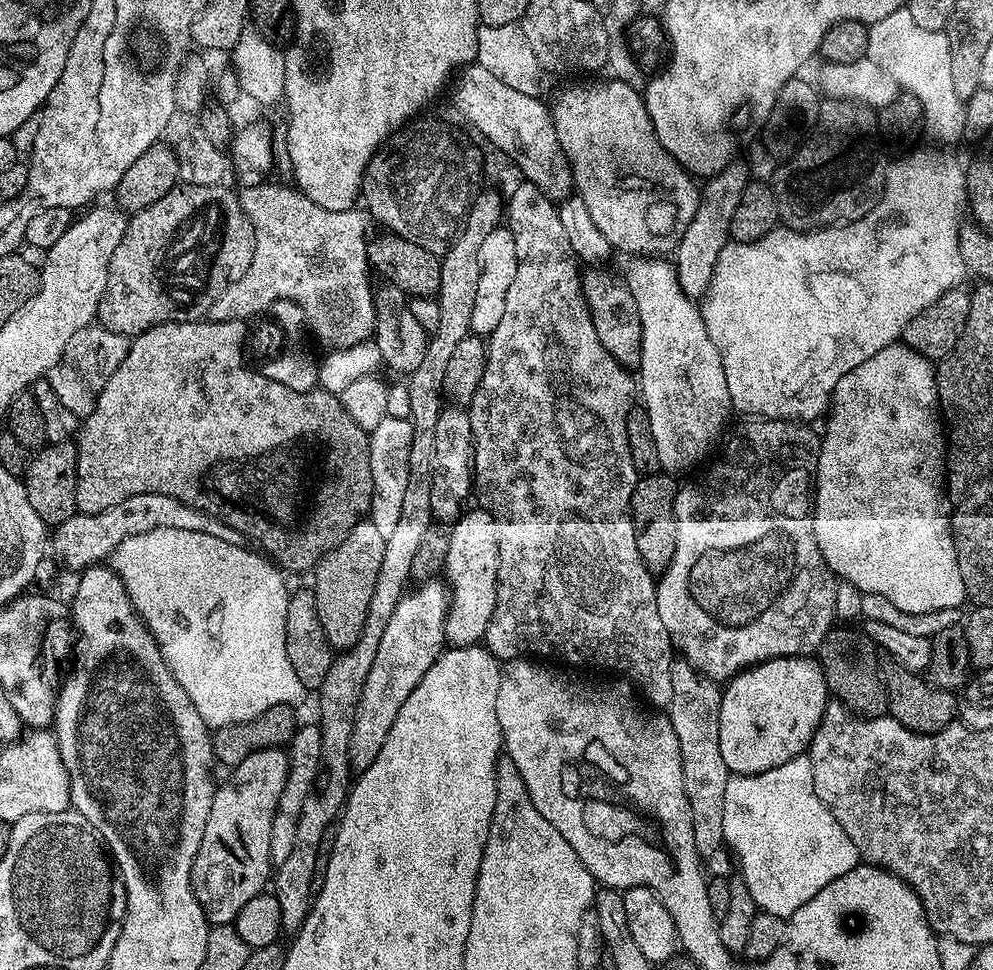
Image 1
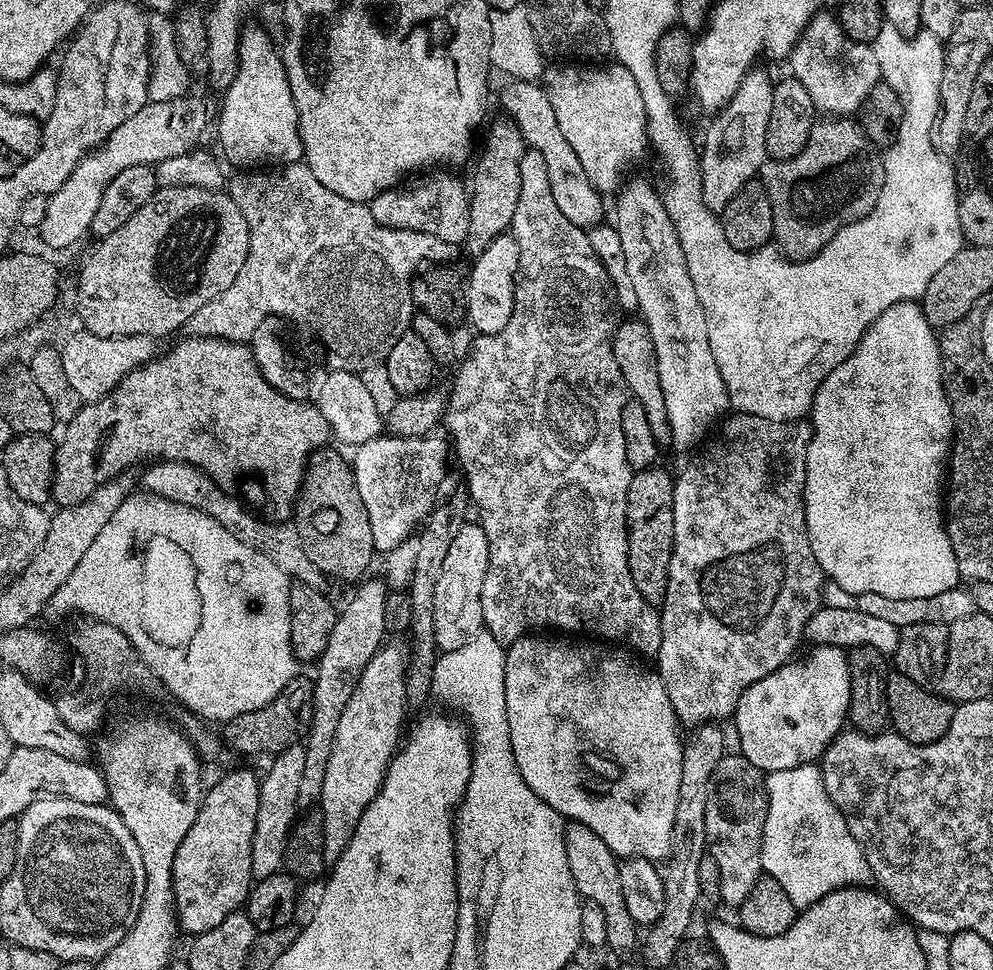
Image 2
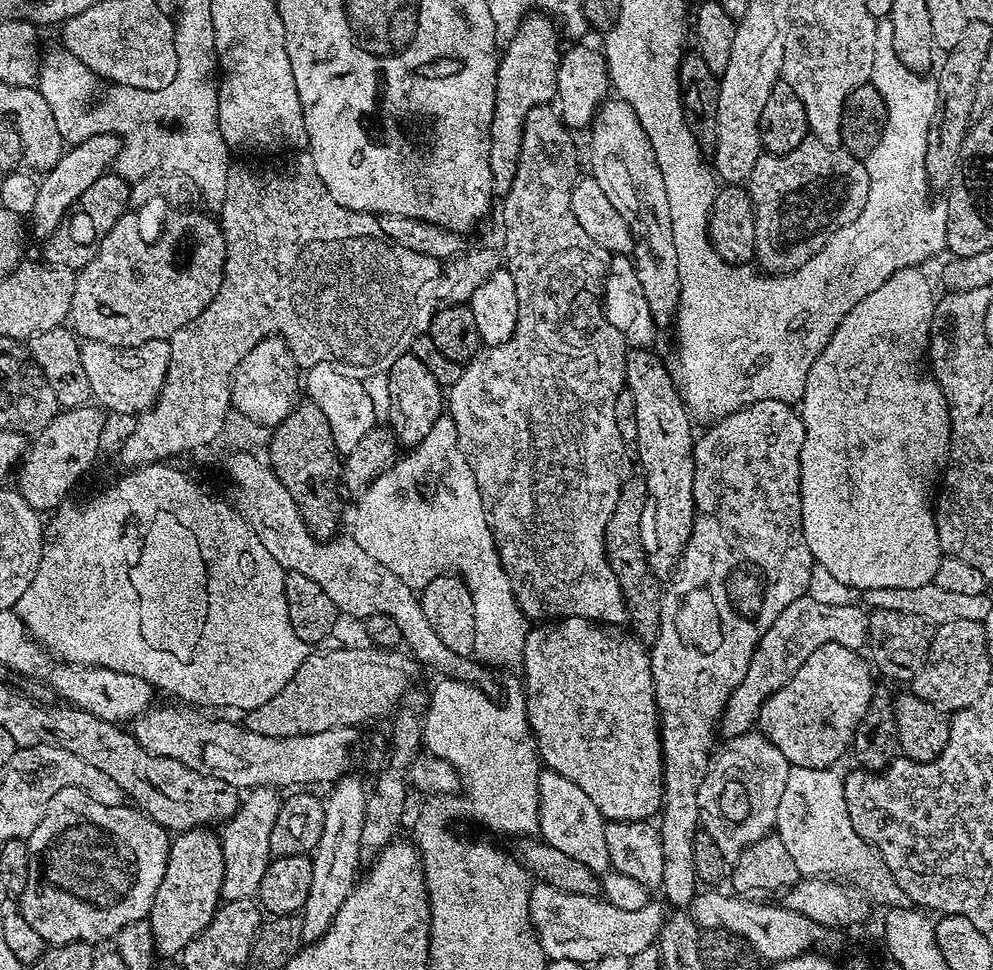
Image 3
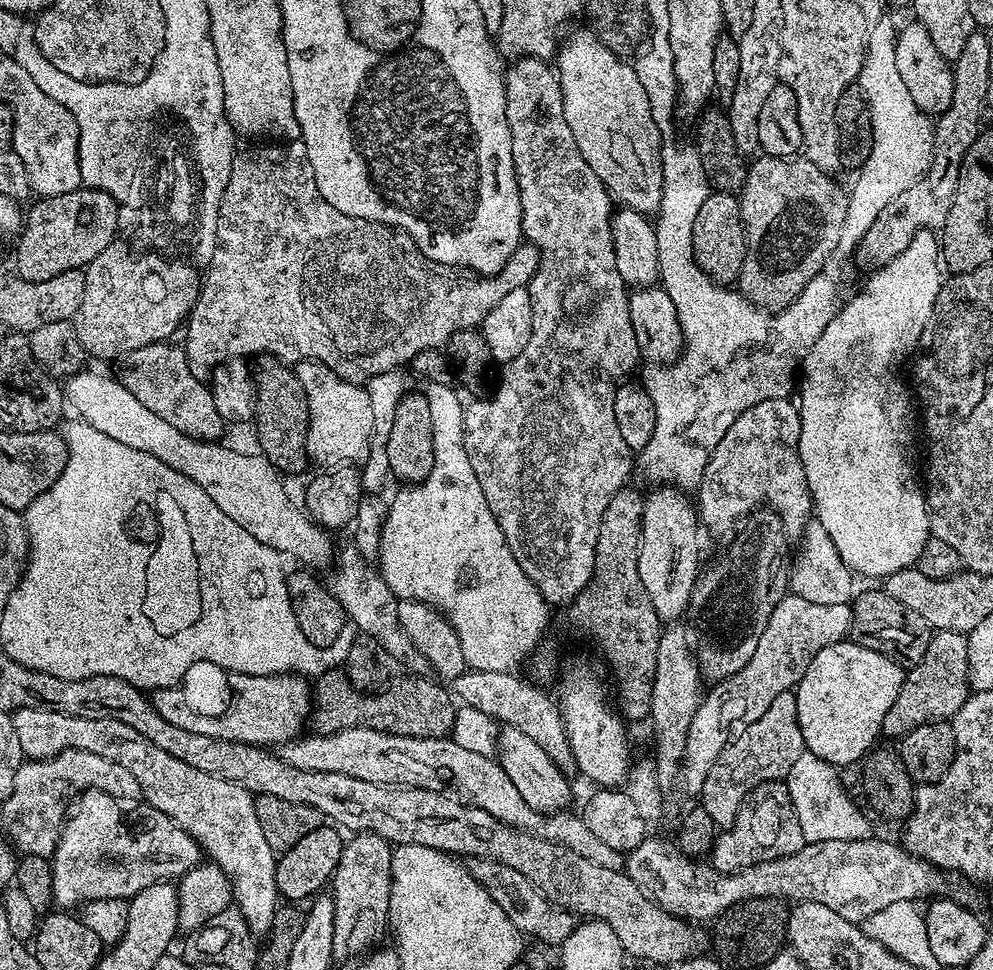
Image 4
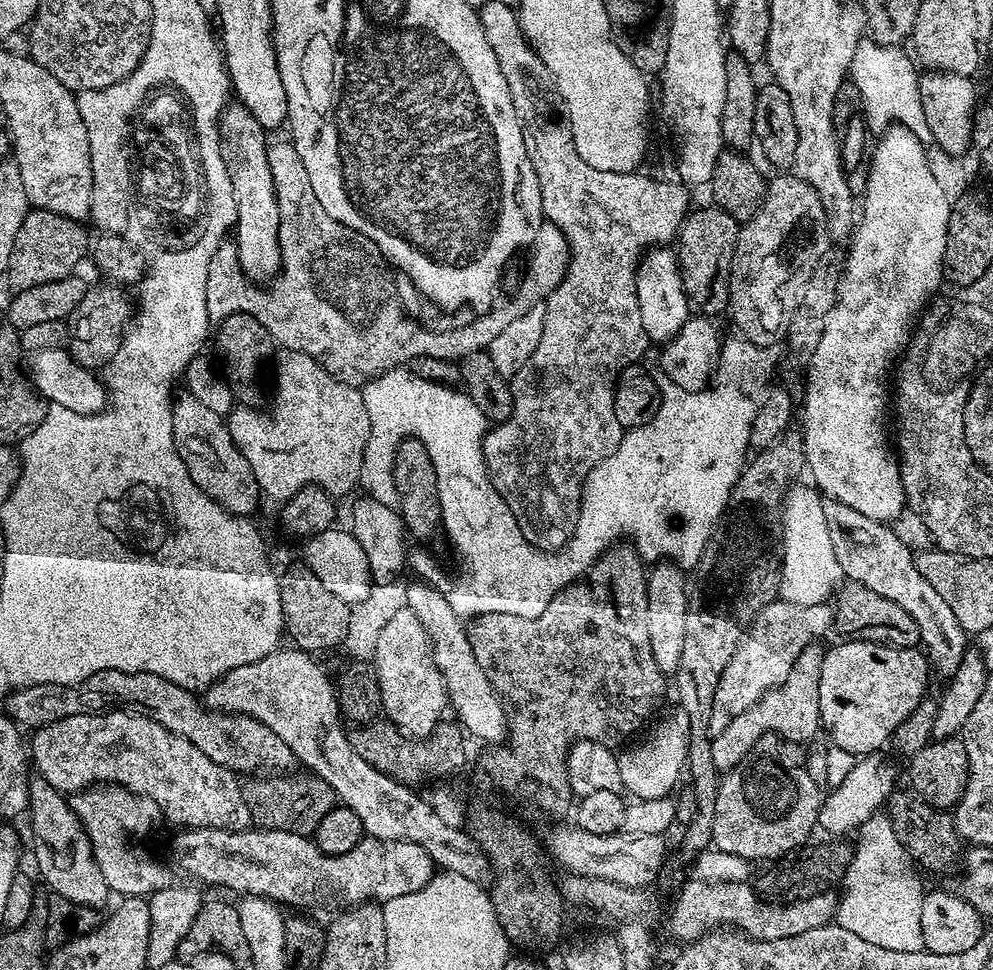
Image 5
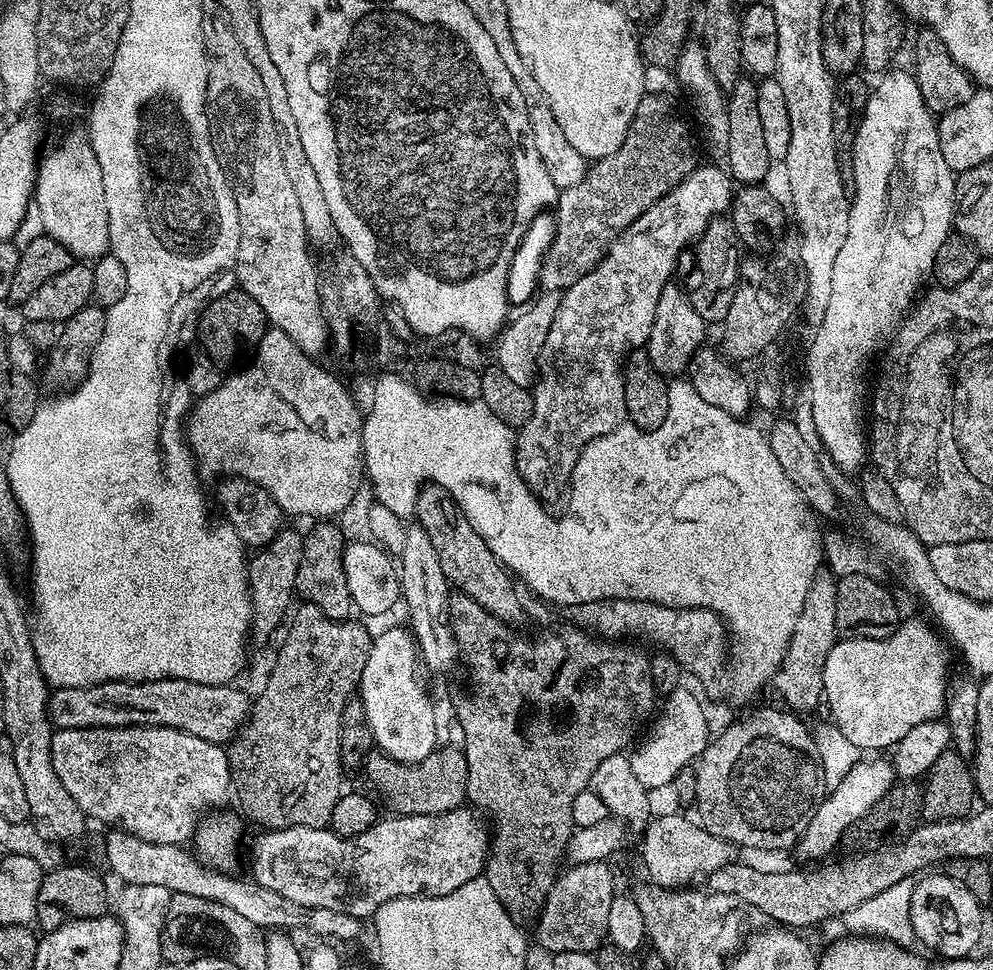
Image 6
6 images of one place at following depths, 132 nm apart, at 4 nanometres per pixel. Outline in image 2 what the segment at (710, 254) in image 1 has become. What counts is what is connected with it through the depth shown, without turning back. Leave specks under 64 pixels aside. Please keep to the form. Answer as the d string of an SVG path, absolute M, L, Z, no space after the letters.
M749 70L744 75L736 93L729 98L723 108L719 109L717 116L720 117L713 122L712 129L705 134L704 148L702 144L699 149L702 200L706 202L706 206L710 206L712 212L717 214L723 213L730 198L734 198L734 194L738 194L738 190L742 190L742 186L746 186L746 182L757 179L761 166L769 159L766 150L766 125L770 123L770 106L774 102L774 94L772 93L774 80L766 73L756 71Z

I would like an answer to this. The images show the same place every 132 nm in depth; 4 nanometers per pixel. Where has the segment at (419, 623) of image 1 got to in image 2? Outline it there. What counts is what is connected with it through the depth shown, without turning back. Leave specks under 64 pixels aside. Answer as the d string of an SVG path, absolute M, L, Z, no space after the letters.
M387 650L376 652L374 658L366 662L366 670L362 670L354 686L354 694L350 694L350 702L346 702L346 710L342 710L342 718L338 718L338 730L334 734L330 762L326 762L326 774L322 778L322 790L318 801L318 811L324 820L325 861L335 862L346 850L358 826L358 818L362 818L366 806L370 806L370 802L380 793L380 788L384 785L388 764L396 755L398 745L401 743L400 727L404 724L404 710L406 711L408 706L405 671L405 657L403 660L398 653L387 652Z

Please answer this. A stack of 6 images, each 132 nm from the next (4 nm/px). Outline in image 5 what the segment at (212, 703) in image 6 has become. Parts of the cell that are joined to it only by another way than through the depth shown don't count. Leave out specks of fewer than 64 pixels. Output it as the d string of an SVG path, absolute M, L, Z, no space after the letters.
M102 670L91 673L81 684L43 684L18 688L8 695L6 714L21 729L35 730L74 714L99 714L116 705L141 716L149 716L154 722L166 726L166 730L194 742L194 746L198 746L198 750L202 750L210 762L218 762L218 766L231 772L288 774L295 769L292 767L297 767L298 761L290 746L286 746L286 742L282 742L282 738L278 738L270 726L252 716L213 710L202 703L201 697L199 700L196 696L199 695L193 689L178 686L174 680L158 678L157 672Z

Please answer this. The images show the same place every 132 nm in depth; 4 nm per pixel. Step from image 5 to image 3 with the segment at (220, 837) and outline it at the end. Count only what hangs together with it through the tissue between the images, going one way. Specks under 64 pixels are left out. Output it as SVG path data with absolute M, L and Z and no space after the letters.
M80 788L58 790L58 794L50 798L50 806L46 806L46 814L42 814L42 822L34 826L34 834L30 834L27 839L30 850L30 878L18 898L18 911L26 918L26 922L30 922L30 926L34 926L38 934L42 934L45 945L81 943L96 946L99 945L99 940L111 941L118 934L118 930L145 919L152 909L152 903L158 894L158 886L162 886L162 874L166 870L170 833L167 828L154 822L135 807L127 807L119 808L116 802L105 802L103 799L88 795Z

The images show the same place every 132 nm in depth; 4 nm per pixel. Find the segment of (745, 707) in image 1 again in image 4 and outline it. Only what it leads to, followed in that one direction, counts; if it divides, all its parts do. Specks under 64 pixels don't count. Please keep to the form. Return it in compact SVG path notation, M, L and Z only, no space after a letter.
M848 638L818 650L794 689L805 749L827 764L863 761L881 739L882 718L902 690L906 672L899 666L887 651Z

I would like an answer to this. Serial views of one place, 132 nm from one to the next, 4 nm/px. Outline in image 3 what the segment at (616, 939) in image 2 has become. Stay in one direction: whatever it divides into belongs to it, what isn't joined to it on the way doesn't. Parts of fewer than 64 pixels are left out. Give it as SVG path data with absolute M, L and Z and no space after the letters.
M551 770L541 771L538 778L538 814L540 826L539 839L554 846L554 850L562 850L566 858L574 858L586 870L604 874L610 868L610 854L606 851L605 818L592 802L586 798L574 782L562 778L562 774Z

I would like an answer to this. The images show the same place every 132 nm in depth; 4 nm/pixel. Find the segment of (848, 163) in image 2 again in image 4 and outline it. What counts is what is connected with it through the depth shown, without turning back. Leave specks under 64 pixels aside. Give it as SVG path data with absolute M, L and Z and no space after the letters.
M760 154L748 164L744 189L738 193L746 238L746 258L742 262L738 291L757 308L785 308L798 298L798 294L802 294L802 290L806 290L806 286L824 271L825 264L832 259L848 209L848 192L836 178L806 158Z

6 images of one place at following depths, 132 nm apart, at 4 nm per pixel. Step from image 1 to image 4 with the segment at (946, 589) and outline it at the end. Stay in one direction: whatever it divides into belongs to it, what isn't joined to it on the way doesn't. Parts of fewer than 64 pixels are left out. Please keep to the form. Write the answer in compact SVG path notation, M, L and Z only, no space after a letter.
M921 230L913 236L912 241L905 248L901 248L900 253L890 262L886 262L881 268L875 269L872 276L864 284L864 289L845 303L837 311L836 316L818 334L818 342L810 346L810 350L804 355L802 365L802 375L798 380L798 392L800 388L800 400L798 407L800 410L800 457L802 466L806 470L806 482L812 495L815 519L820 521L820 525L830 534L830 542L839 550L842 562L853 573L864 576L877 576L883 578L894 574L903 568L913 567L919 561L922 550L926 542L930 539L930 529L928 526L928 502L925 489L916 481L916 468L912 465L912 443L917 443L917 421L914 419L913 410L908 407L908 396L900 388L898 378L898 366L900 365L900 355L902 350L909 346L909 340L918 334L918 326L922 318L926 318L926 311L932 310L933 296L940 293L942 283L942 244L937 233L932 230Z

